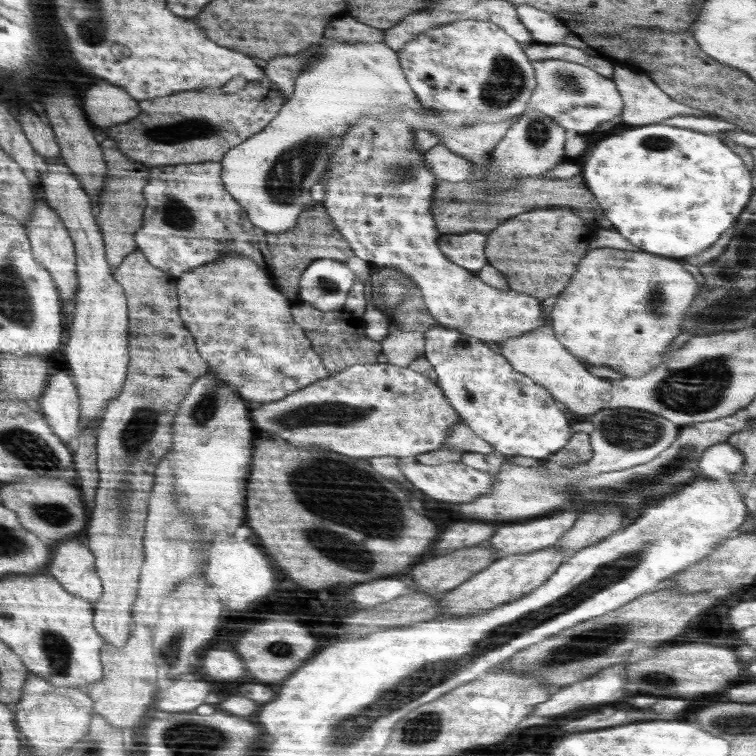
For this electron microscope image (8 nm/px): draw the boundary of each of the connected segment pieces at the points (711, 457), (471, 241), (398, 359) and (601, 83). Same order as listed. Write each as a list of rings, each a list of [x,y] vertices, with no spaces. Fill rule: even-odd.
[[[718,442],[704,450],[698,470],[702,472],[703,477],[713,480],[722,480],[722,478],[734,478],[741,472],[745,463],[743,454],[732,445],[724,442]]]
[[[471,230],[464,234],[443,234],[438,243],[440,251],[452,263],[477,272],[488,263],[485,255],[486,240],[484,233]]]
[[[399,329],[388,332],[379,343],[381,352],[388,358],[388,363],[398,368],[406,368],[425,350],[424,334],[418,331],[404,332]]]
[[[534,60],[531,63],[535,70],[536,88],[526,104],[526,110],[520,116],[528,111],[540,111],[566,129],[566,138],[572,138],[580,132],[590,132],[598,124],[620,116],[623,100],[616,83],[610,77],[602,76],[594,69],[577,62]]]

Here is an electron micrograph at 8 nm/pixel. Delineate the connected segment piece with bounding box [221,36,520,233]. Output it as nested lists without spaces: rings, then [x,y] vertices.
[[[323,36],[313,46],[318,46],[318,51],[306,61],[302,73],[298,73],[294,81],[294,90],[280,111],[276,113],[276,117],[260,132],[228,150],[221,160],[221,179],[226,186],[225,190],[244,208],[248,214],[248,220],[267,233],[285,231],[296,225],[298,215],[304,212],[305,207],[312,202],[310,190],[318,183],[319,175],[328,165],[332,151],[338,149],[338,143],[342,141],[342,135],[346,133],[348,127],[358,123],[362,117],[378,117],[380,121],[406,121],[412,127],[414,134],[418,129],[426,127],[430,129],[430,133],[436,133],[440,137],[438,143],[444,143],[444,146],[452,152],[480,166],[482,173],[490,170],[490,154],[494,146],[502,140],[508,127],[520,119],[520,116],[514,116],[512,120],[504,120],[504,122],[478,122],[462,128],[450,128],[444,122],[440,122],[438,114],[422,108],[422,104],[418,102],[416,94],[404,76],[398,53],[386,46],[386,43],[382,41],[342,43]]]

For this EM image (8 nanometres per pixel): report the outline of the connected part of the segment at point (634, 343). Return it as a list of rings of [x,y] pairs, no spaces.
[[[614,248],[590,250],[584,256],[552,308],[551,329],[578,359],[607,365],[626,377],[642,377],[668,359],[668,346],[680,334],[680,323],[700,286],[672,258]]]

